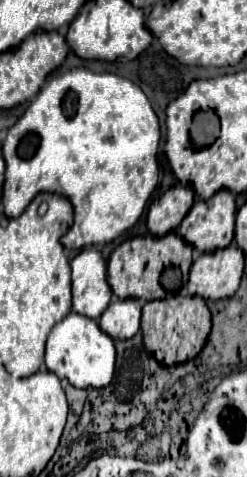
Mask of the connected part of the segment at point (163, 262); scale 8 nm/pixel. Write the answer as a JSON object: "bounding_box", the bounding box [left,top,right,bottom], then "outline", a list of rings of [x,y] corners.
{"bounding_box":[108,234,192,298],"outline":[[[178,234],[136,236],[120,244],[108,260],[108,284],[118,298],[172,298],[180,292],[192,264],[192,246]]]}

